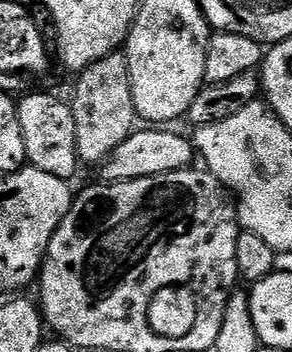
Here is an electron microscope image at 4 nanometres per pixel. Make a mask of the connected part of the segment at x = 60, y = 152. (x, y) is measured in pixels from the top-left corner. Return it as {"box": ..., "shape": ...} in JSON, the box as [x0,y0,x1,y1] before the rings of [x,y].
{"box":[18,93,78,181],"shape":[[[30,93],[27,97],[18,97],[18,118],[20,131],[24,135],[26,160],[33,168],[48,171],[56,179],[70,181],[78,173],[78,140],[76,139],[76,119],[74,110],[58,97],[50,93]]]}

